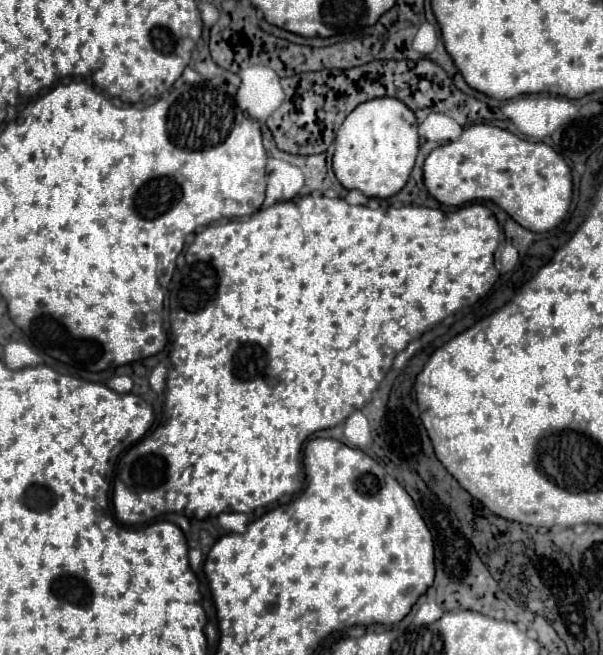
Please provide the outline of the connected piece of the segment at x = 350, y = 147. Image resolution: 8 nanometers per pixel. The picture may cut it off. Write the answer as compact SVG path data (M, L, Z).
M378 97L378 99L370 99L366 103L360 103L340 125L338 133L336 133L336 151L334 151L334 159L332 159L332 167L334 167L334 175L340 181L340 185L344 189L356 189L360 193L364 193L366 197L378 197L378 199L386 199L396 195L408 181L412 169L414 169L414 161L418 155L418 121L416 115L398 99L394 97Z

